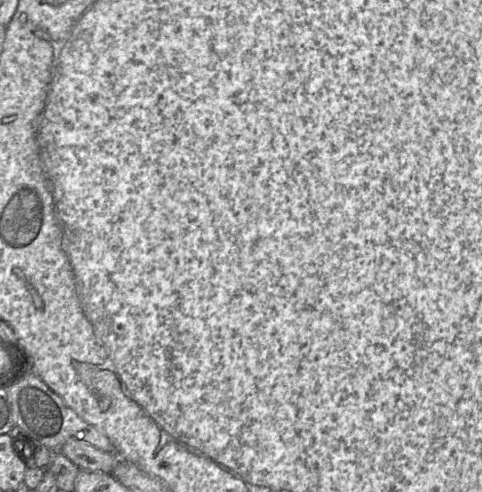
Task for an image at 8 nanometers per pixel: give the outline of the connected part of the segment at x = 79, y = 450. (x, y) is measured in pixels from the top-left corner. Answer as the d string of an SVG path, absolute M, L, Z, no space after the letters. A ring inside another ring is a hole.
M69 439L60 452L80 470L111 474L120 461L115 452L99 450L85 441Z

